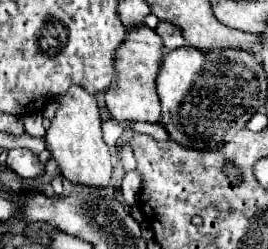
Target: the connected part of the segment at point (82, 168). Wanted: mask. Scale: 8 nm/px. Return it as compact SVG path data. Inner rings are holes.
M72 86L66 94L56 98L60 108L52 118L52 126L46 130L46 144L56 160L62 176L72 184L84 184L90 188L106 188L112 176L110 148L102 140L102 120L96 98L80 86Z

